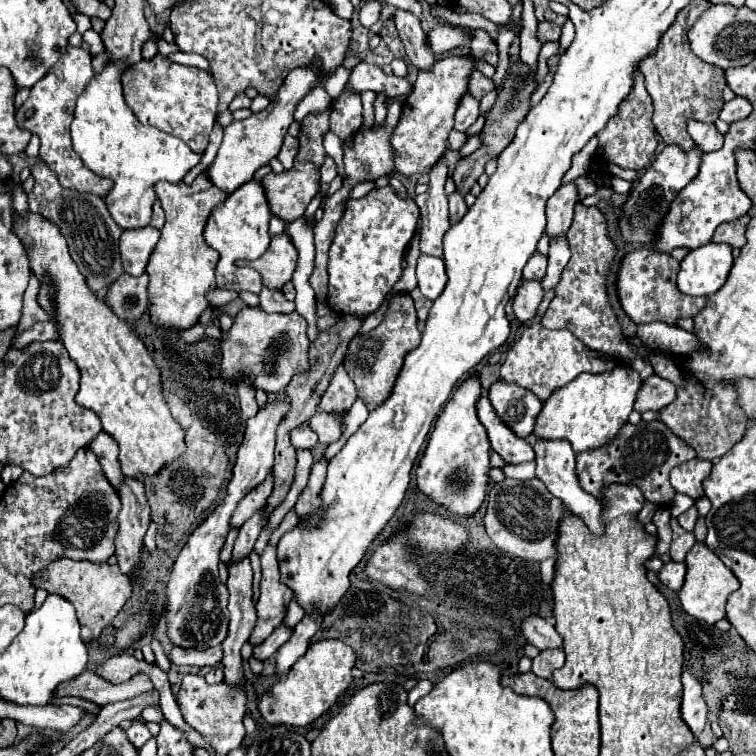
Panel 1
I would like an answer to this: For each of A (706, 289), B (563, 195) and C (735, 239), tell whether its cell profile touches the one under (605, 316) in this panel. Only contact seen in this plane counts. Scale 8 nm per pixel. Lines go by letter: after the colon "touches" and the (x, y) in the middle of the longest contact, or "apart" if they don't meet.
A: apart
B: touches (572, 218)
C: apart

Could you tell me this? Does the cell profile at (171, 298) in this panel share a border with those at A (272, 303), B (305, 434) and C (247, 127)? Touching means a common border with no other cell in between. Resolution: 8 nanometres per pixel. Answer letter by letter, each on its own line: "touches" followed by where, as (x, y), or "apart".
A: apart
B: apart
C: touches (214, 184)

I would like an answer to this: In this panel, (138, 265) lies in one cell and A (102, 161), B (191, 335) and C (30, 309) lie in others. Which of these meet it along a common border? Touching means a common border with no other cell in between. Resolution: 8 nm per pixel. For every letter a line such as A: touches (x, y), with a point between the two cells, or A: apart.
A: touches (137, 228)
B: apart
C: apart

